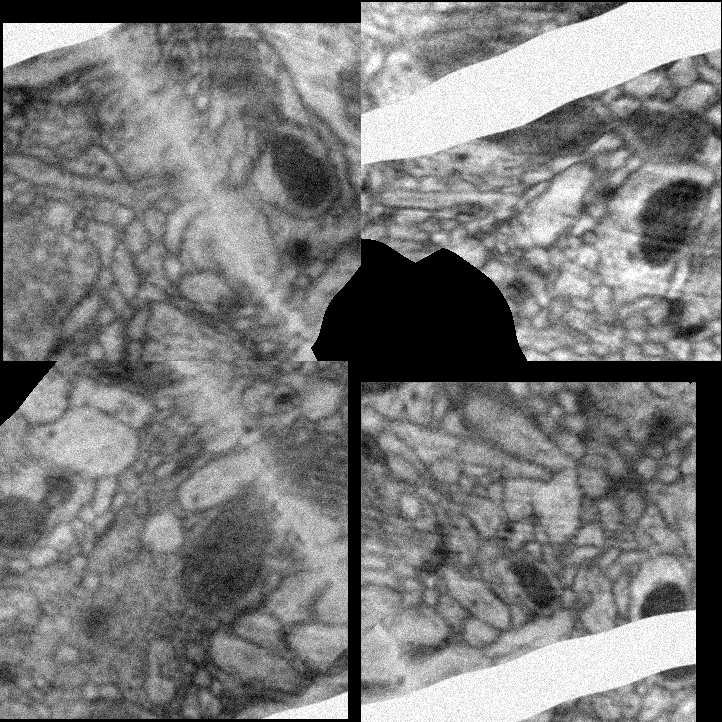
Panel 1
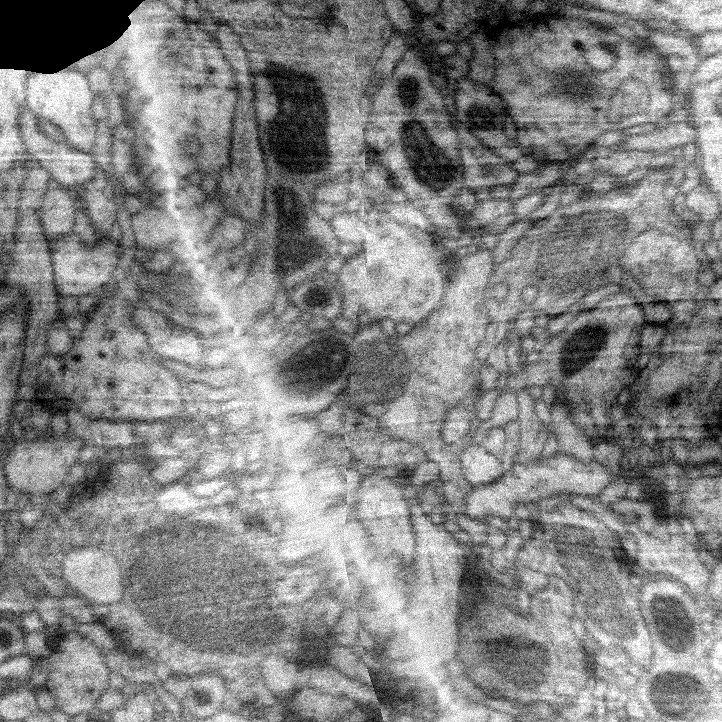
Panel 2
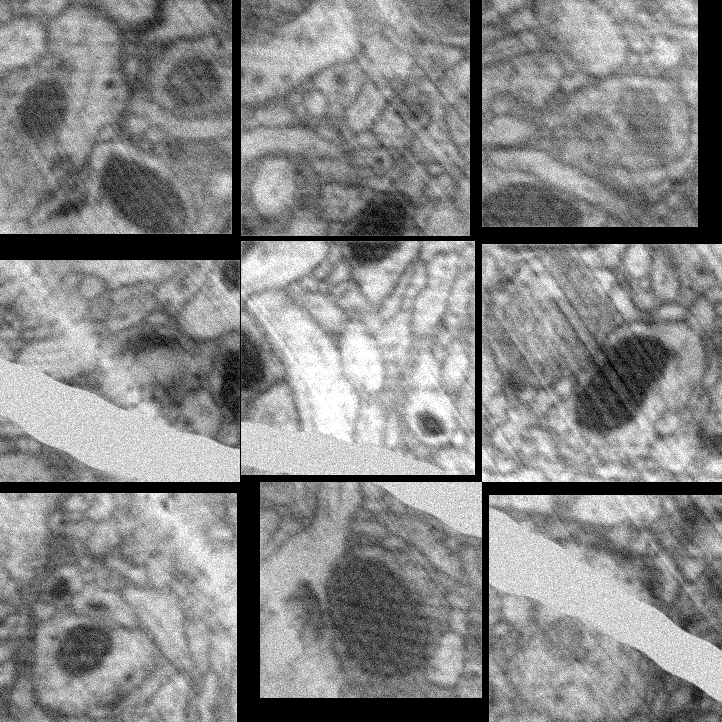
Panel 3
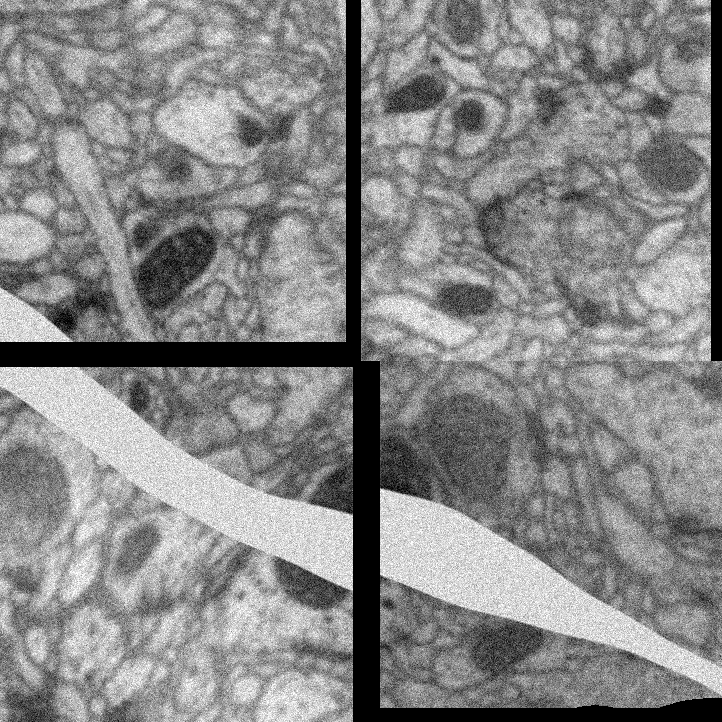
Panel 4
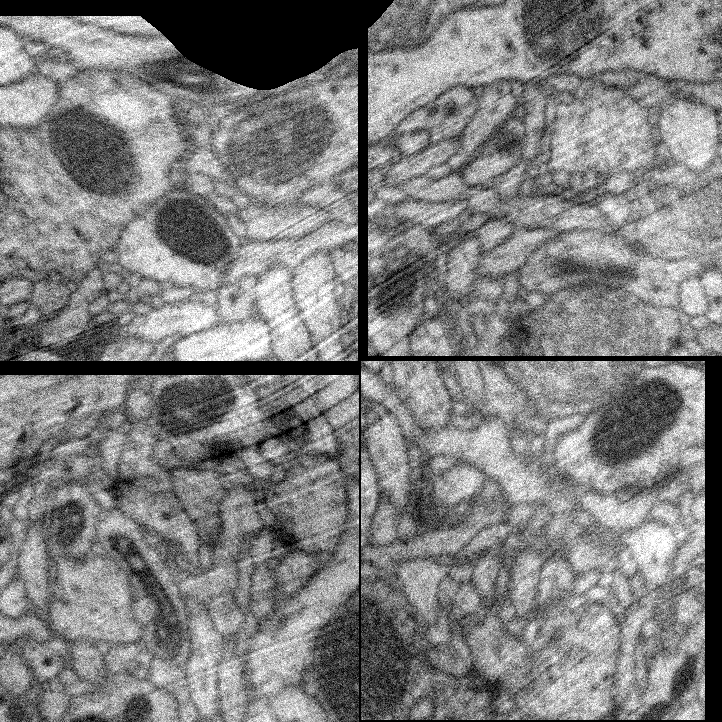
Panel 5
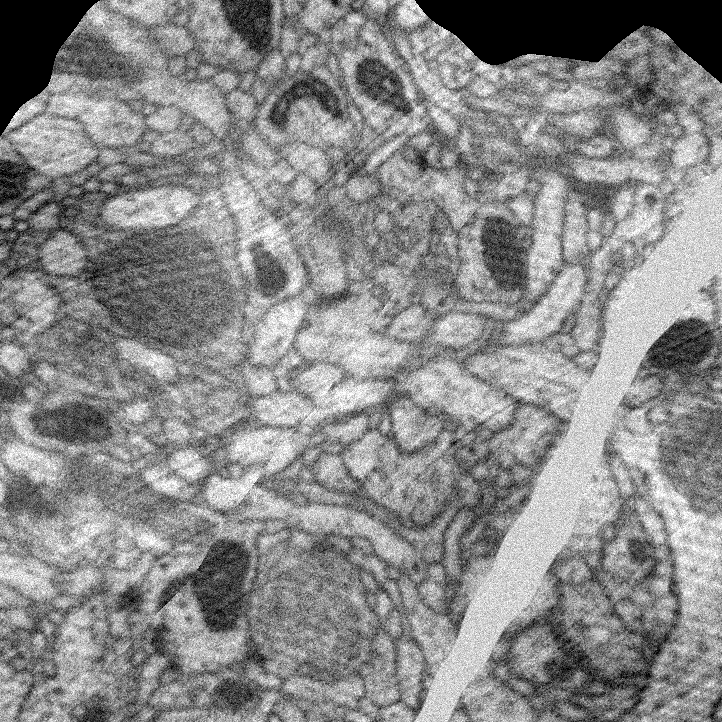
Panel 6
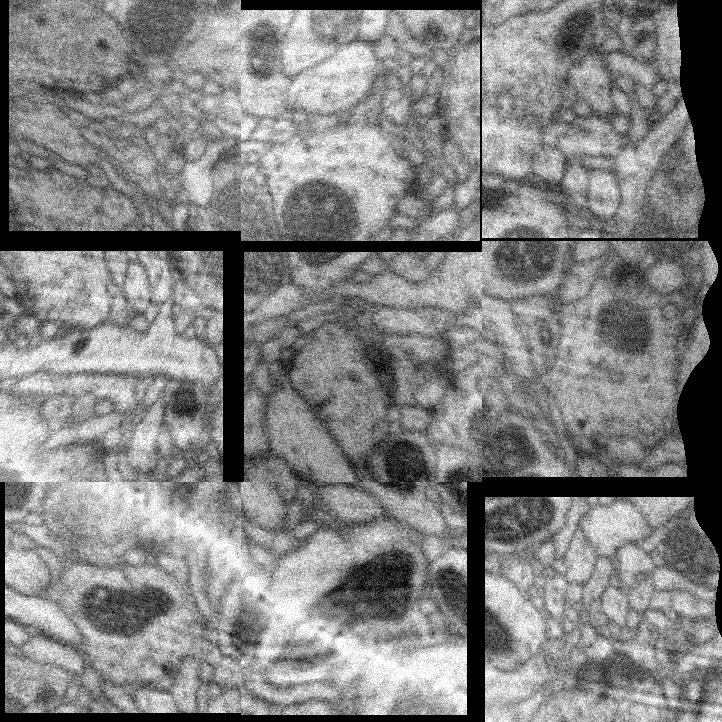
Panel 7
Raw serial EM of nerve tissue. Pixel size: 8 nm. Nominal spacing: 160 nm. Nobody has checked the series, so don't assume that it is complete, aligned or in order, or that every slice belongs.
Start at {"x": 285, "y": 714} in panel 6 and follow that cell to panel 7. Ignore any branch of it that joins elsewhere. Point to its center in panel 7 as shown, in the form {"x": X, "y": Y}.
{"x": 23, "y": 571}

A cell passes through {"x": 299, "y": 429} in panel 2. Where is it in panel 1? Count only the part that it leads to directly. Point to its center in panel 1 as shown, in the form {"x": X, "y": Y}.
{"x": 475, "y": 632}

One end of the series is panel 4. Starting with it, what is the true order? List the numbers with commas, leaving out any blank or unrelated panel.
4, 7, 3, 5, 6, 1, 2

